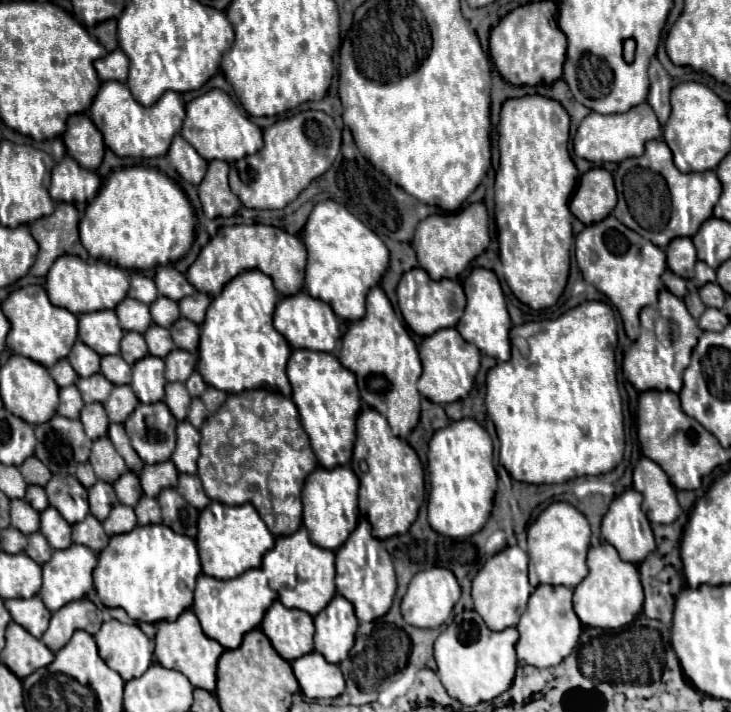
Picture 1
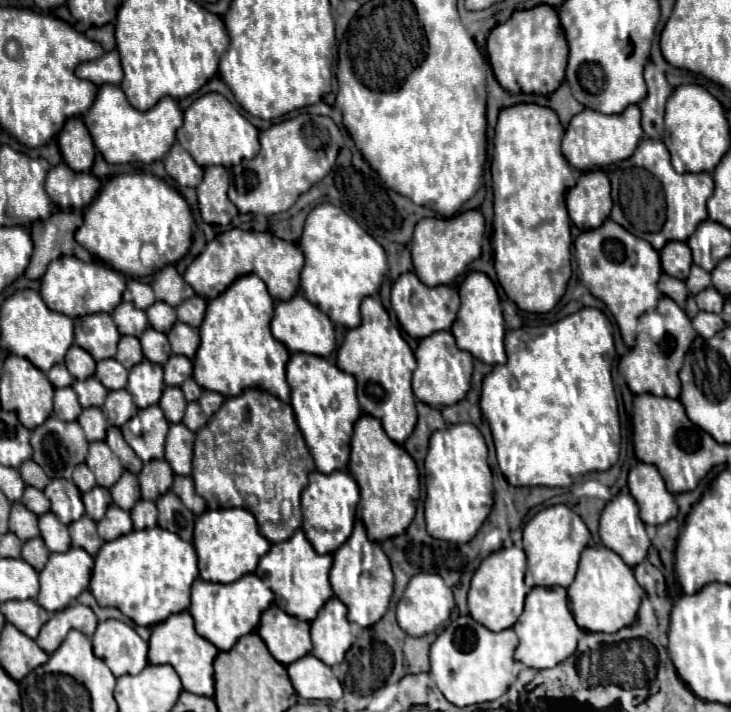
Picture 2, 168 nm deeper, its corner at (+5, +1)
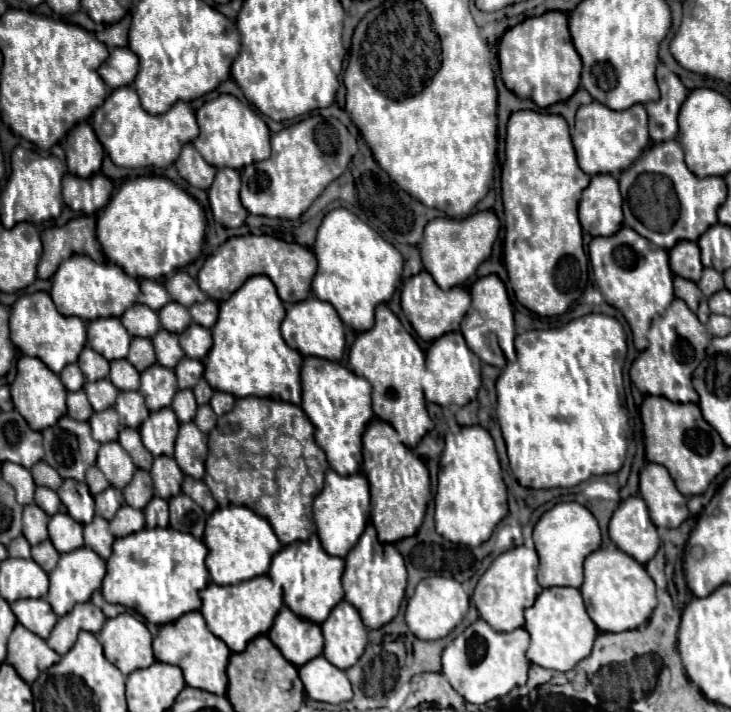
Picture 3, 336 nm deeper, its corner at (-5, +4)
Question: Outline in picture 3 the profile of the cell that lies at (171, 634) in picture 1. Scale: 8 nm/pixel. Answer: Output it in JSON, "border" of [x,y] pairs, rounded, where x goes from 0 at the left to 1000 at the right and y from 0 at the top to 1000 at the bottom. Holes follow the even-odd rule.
{"border":[[[274,860],[252,862],[241,874],[222,879],[219,890],[211,896],[211,921],[219,930],[244,935],[257,963],[274,966],[290,975],[309,975],[309,963],[312,963],[309,935],[312,935],[315,913],[301,896],[287,890],[287,885],[282,882],[282,871],[276,868]]]}

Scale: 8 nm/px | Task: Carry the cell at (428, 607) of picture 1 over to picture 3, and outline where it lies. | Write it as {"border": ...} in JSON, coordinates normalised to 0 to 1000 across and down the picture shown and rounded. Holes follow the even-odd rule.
{"border":[[[591,809],[580,812],[572,823],[566,837],[558,843],[555,854],[555,876],[561,888],[575,896],[575,899],[602,899],[610,896],[637,865],[640,860],[640,834],[632,829],[629,817],[621,812],[607,812],[607,809]]]}

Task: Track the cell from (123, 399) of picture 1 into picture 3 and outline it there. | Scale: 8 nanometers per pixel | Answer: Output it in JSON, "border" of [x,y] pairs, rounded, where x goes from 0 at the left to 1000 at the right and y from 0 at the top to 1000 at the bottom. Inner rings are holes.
{"border":[[[164,551],[156,573],[164,581],[164,596],[178,601],[192,601],[192,596],[205,584],[192,551]]]}

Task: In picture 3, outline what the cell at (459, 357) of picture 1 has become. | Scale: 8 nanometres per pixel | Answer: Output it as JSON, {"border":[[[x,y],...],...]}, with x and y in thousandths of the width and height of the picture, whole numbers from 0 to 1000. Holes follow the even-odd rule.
{"border":[[[629,466],[607,469],[605,475],[591,480],[591,486],[583,494],[583,517],[585,522],[591,522],[591,545],[583,548],[585,565],[602,570],[635,570],[651,559],[658,542],[658,507],[637,486],[637,478]]]}

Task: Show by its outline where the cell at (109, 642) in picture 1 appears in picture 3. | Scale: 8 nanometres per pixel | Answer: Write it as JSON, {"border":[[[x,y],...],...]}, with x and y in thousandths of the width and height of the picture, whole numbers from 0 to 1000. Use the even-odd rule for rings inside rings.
{"border":[[[175,860],[148,868],[131,893],[142,910],[142,921],[161,935],[170,949],[181,941],[202,938],[211,930],[208,890],[197,874]]]}

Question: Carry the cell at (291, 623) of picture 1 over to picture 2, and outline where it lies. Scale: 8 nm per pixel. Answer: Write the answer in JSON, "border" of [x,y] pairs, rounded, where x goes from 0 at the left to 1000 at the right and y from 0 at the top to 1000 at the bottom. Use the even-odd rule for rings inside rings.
{"border":[[[369,850],[358,861],[353,889],[372,923],[378,923],[386,934],[397,934],[427,914],[424,875],[389,861],[378,850]]]}

